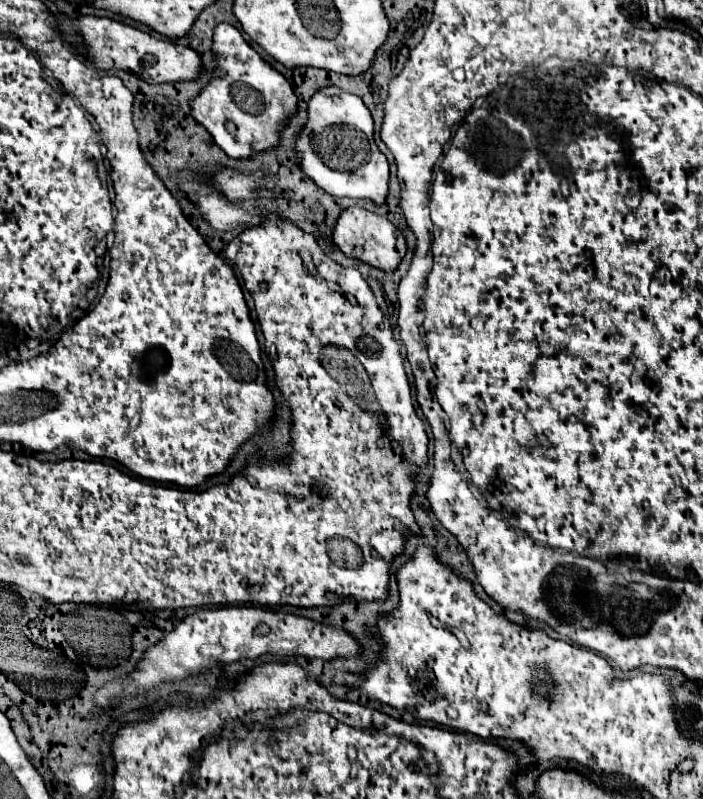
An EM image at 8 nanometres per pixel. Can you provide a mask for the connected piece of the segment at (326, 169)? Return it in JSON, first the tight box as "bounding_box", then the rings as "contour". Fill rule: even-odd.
{"bounding_box":[296,86,388,204],"contour":[[[336,86],[316,92],[308,104],[308,124],[296,142],[302,170],[322,190],[334,196],[384,204],[388,196],[388,160],[374,142],[374,122],[364,102]]]}

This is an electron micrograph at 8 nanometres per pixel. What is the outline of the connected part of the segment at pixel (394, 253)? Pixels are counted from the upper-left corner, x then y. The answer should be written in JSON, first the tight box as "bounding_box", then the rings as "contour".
{"bounding_box":[334,206,406,272],"contour":[[[354,206],[354,208],[348,208],[342,212],[342,216],[338,218],[338,224],[334,228],[334,244],[348,258],[362,260],[384,272],[394,272],[406,254],[406,240],[404,240],[402,232],[394,224],[390,224],[384,216],[378,216],[360,206]]]}

